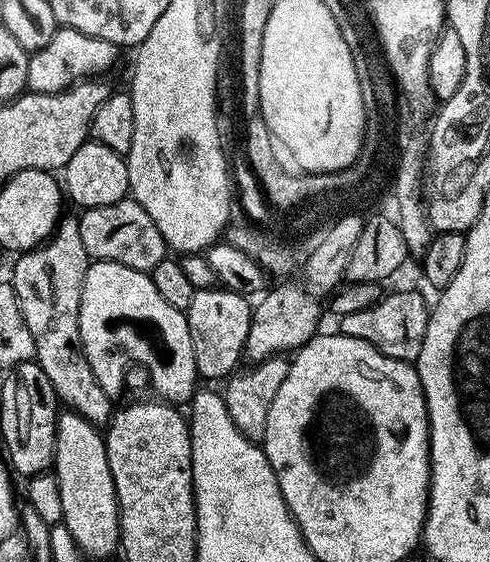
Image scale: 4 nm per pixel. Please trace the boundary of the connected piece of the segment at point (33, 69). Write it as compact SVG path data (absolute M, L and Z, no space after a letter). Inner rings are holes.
M57 29L54 40L46 48L31 51L26 72L28 90L34 94L57 94L77 82L107 75L107 70L116 62L116 54L118 47L110 44L110 40L98 40L77 30Z

